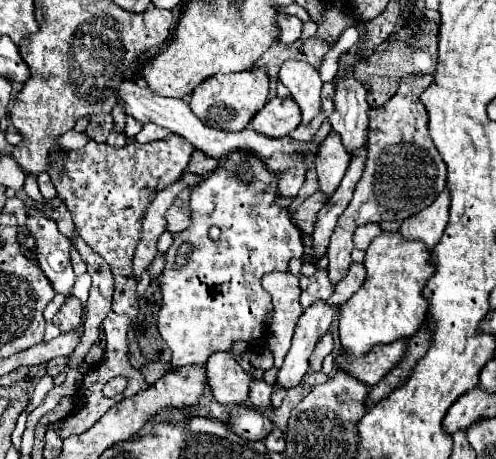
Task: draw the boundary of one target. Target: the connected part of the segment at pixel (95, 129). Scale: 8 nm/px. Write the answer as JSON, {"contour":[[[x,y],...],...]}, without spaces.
{"contour":[[[95,114],[89,118],[90,124],[86,128],[86,134],[96,142],[105,143],[114,126],[111,114]]]}

